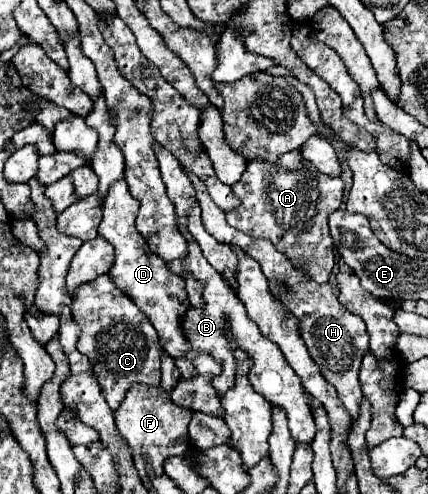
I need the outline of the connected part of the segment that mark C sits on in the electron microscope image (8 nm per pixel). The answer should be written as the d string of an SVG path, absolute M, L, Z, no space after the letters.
M107 273L99 275L99 279L87 283L85 287L79 287L73 301L73 321L81 327L77 349L87 355L89 361L95 359L91 361L93 377L101 385L101 393L113 411L117 411L119 403L125 399L125 393L133 385L159 385L163 355L159 337L135 303L131 303L131 299L127 299L121 291L115 291L115 285L107 279Z

